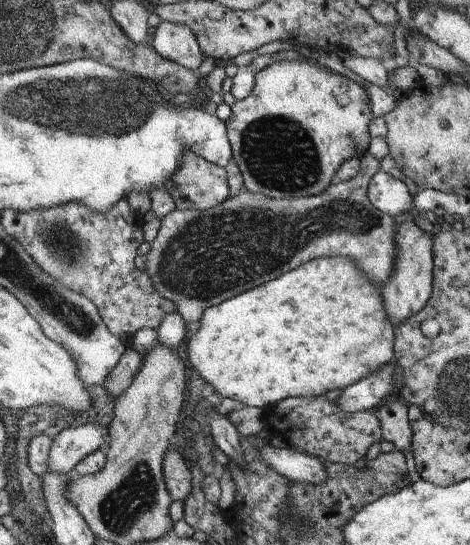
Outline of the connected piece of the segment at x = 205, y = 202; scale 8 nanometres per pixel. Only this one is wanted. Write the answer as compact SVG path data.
M186 153L182 167L163 185L163 189L174 199L176 210L206 211L229 200L232 191L229 189L228 171L222 166L216 166L198 157L196 153Z

